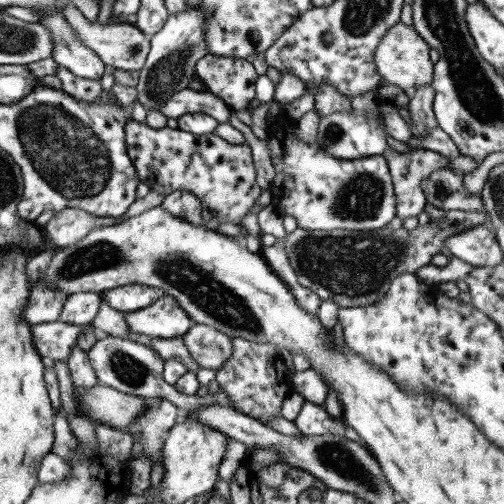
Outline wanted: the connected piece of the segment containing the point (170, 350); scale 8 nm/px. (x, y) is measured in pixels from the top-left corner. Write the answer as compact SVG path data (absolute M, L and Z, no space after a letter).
M129 330L128 335L126 335L126 340L152 347L164 361L178 359L180 362L183 362L183 365L188 371L196 373L200 369L199 364L197 364L189 354L189 350L186 348L184 338L182 337L172 339L150 339L150 337L138 333L132 333Z

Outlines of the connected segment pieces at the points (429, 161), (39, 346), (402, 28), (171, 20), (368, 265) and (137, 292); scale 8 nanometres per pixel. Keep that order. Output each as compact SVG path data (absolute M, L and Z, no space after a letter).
M388 146L381 155L388 163L393 182L396 216L401 219L418 217L427 206L424 192L420 188L422 181L425 176L430 176L432 171L446 168L449 160L424 148L403 153Z
M60 320L43 322L31 326L32 343L36 352L47 363L67 360L78 336L88 332L88 325L76 326Z
M398 21L388 29L388 32L385 32L378 44L376 53L374 53L375 66L387 85L398 86L402 91L411 93L432 83L434 64L430 59L430 49L431 46L419 35L419 32L416 32L416 29Z
M189 8L178 14L168 15L164 26L151 37L151 49L144 67L139 72L137 104L154 113L172 95L189 88L195 76L196 64L210 54L205 43L205 12Z
M446 210L443 220L419 225L412 232L404 227L396 230L386 226L372 230L332 229L331 231L309 231L297 227L296 230L286 233L283 245L288 256L288 262L296 273L298 282L315 292L321 300L334 301L339 307L352 308L368 306L379 300L388 292L392 280L398 275L415 272L430 264L432 256L442 252L445 240L452 235L470 230L476 225L490 225L489 218L482 210Z
M127 284L126 287L112 288L103 292L103 300L120 312L129 313L154 304L159 298L167 296L162 288L142 284Z

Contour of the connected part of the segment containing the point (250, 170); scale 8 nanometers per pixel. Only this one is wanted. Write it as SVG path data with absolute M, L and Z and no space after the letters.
M134 120L125 125L128 156L135 164L139 182L144 182L163 197L176 190L193 193L220 223L241 224L256 204L262 189L256 183L256 168L252 151L245 142L230 144L216 134L194 135L164 127L154 130Z

